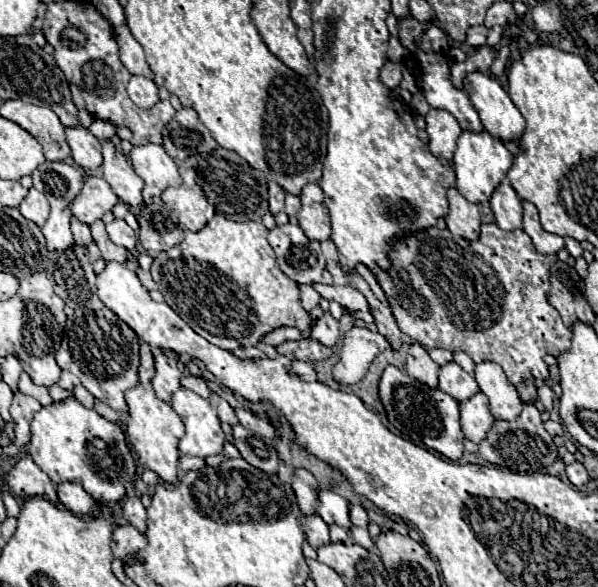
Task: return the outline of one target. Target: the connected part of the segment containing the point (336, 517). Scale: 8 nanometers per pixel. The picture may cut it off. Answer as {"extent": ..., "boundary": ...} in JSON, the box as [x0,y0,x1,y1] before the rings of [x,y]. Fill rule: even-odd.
{"extent":[318,489,352,529],"boundary":[[[324,489],[320,491],[318,495],[320,499],[320,507],[318,507],[318,515],[328,523],[328,525],[340,525],[344,529],[350,529],[352,527],[352,521],[350,521],[350,515],[348,515],[348,507],[350,503],[340,497],[338,493],[330,491],[330,489]]]}

